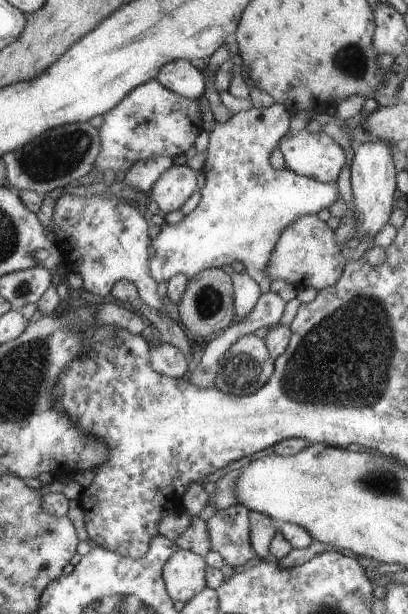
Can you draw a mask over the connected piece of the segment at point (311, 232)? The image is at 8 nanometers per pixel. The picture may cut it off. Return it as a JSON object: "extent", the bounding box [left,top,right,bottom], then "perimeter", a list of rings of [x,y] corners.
{"extent":[265,213,349,291],"perimeter":[[[317,213],[305,214],[296,218],[281,232],[265,273],[270,282],[282,280],[292,284],[297,290],[313,287],[320,291],[336,284],[342,276],[349,259],[341,255],[342,247],[339,247],[327,223]]]}

